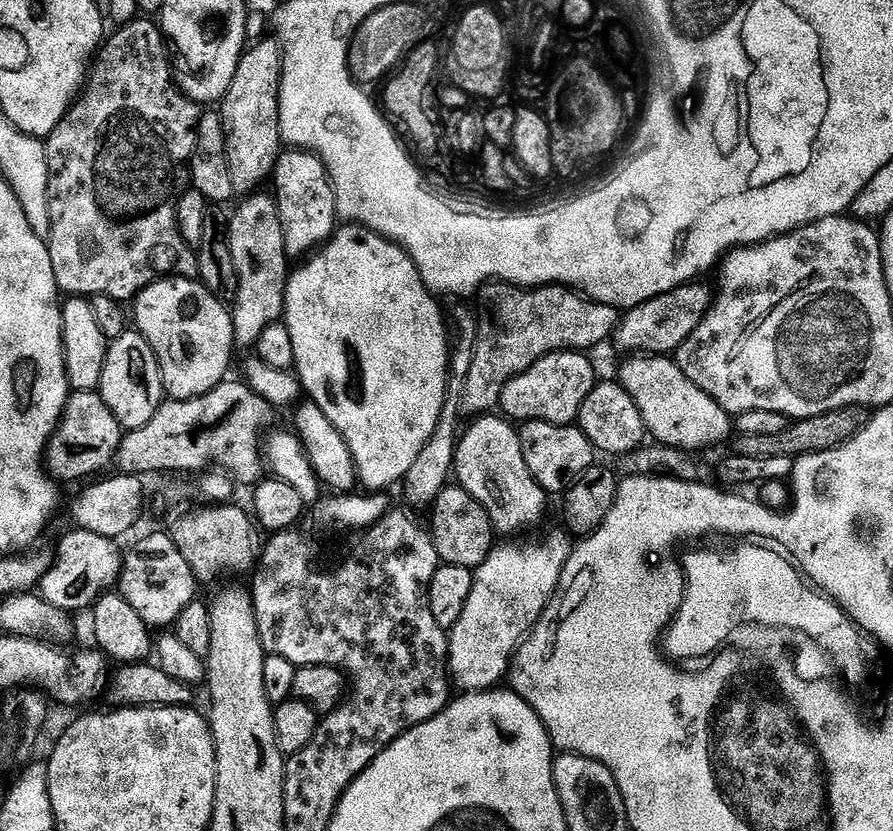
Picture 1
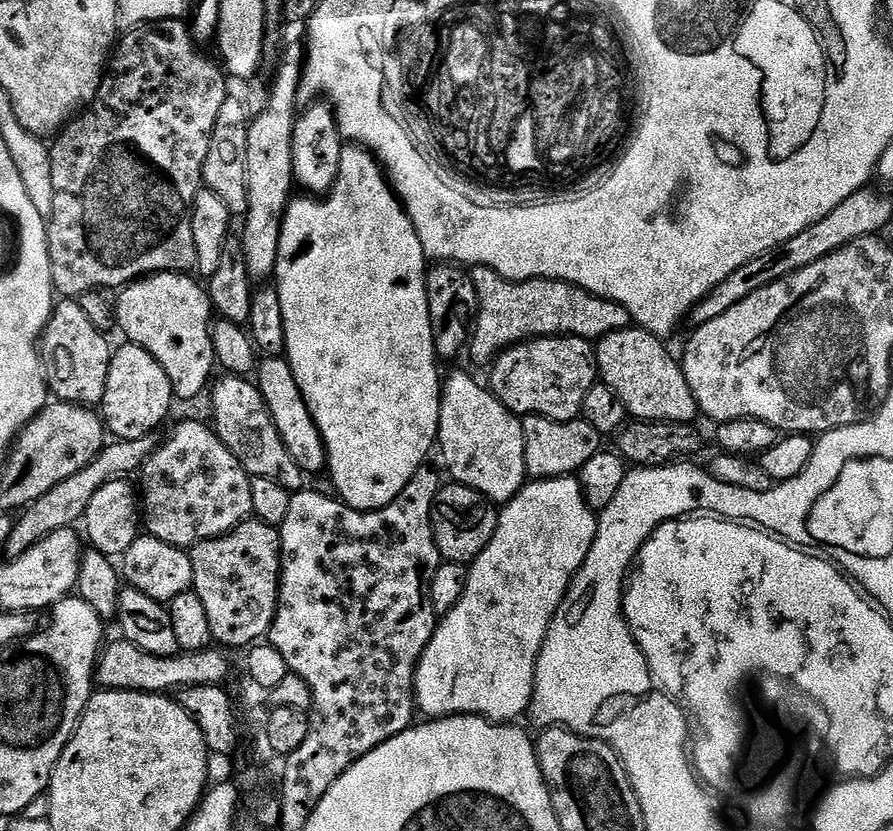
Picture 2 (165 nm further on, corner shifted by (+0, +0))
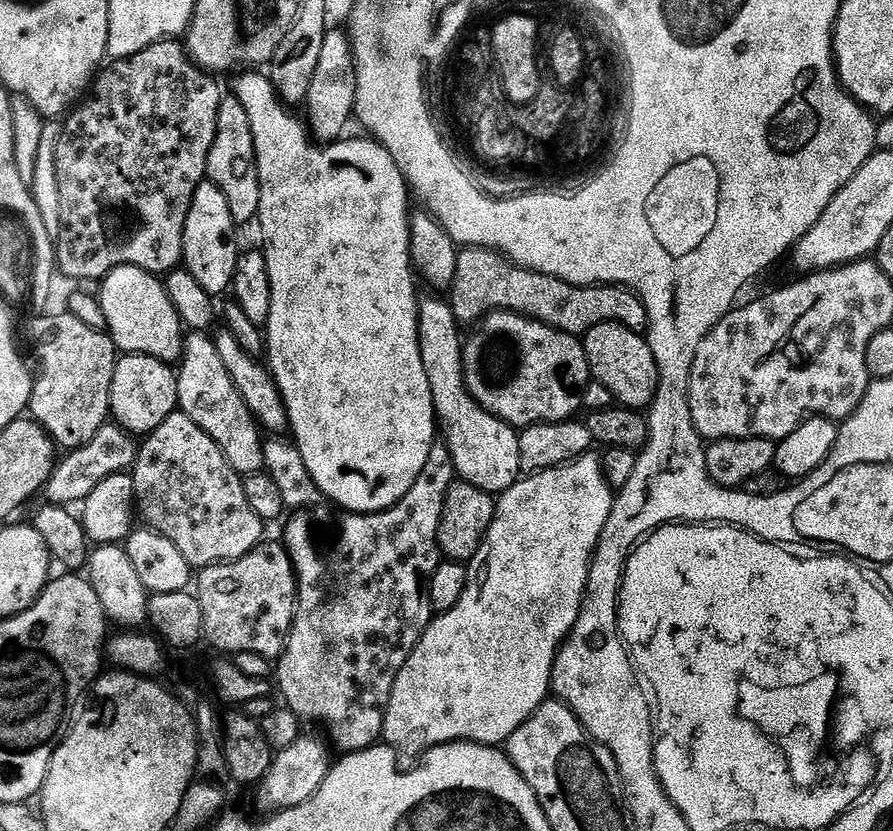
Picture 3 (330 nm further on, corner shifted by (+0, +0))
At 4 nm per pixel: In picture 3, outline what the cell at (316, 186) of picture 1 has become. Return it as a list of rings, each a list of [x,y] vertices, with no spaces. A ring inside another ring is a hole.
[[[336,26],[329,27],[322,42],[322,54],[314,69],[314,82],[310,82],[306,109],[306,123],[315,139],[335,142],[345,135],[348,123],[353,123],[356,111],[356,58],[352,53],[352,38]]]

